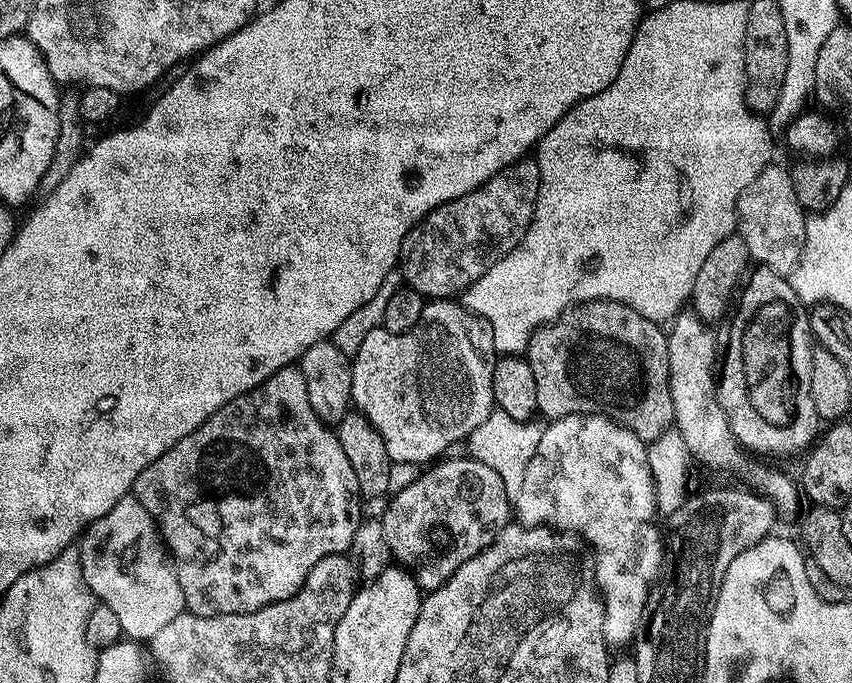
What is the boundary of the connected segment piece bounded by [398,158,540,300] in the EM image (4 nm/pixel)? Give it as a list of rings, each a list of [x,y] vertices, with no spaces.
[[[525,158],[506,166],[501,172],[494,174],[494,178],[490,178],[470,194],[462,194],[462,198],[454,198],[438,206],[433,212],[428,212],[408,231],[400,247],[398,271],[403,283],[420,292],[425,298],[446,300],[459,297],[471,284],[478,282],[478,278],[482,278],[482,274],[486,274],[486,270],[490,270],[494,262],[510,254],[510,250],[514,250],[514,246],[522,242],[534,218],[539,185],[540,175],[535,159]]]

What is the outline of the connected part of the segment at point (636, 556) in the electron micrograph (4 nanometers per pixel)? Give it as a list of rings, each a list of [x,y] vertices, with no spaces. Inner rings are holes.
[[[570,414],[557,420],[544,424],[542,442],[538,442],[538,450],[534,450],[534,458],[530,458],[530,466],[526,466],[526,475],[522,481],[522,490],[514,501],[514,516],[519,523],[526,528],[539,528],[551,526],[565,534],[575,534],[583,540],[594,557],[594,583],[598,589],[598,595],[604,601],[604,640],[613,649],[620,648],[623,644],[631,645],[636,638],[636,631],[640,629],[640,619],[644,613],[644,607],[648,604],[648,597],[654,591],[654,585],[662,575],[664,562],[665,541],[662,539],[662,528],[656,525],[658,519],[656,503],[656,480],[651,474],[648,461],[648,444],[640,440],[636,432],[632,432],[625,424],[610,419],[609,416],[599,414]]]

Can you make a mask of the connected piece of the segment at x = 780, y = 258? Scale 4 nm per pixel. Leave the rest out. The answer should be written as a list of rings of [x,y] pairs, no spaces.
[[[773,162],[746,186],[736,207],[736,232],[746,242],[749,257],[757,265],[781,274],[790,274],[800,261],[804,249],[804,222],[806,210],[794,194],[792,173],[779,162]]]

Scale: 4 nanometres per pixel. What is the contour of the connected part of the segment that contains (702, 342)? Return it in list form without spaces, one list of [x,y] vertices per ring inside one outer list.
[[[691,310],[681,311],[680,315],[671,321],[670,327],[666,335],[668,337],[668,365],[670,366],[670,394],[676,415],[674,428],[681,432],[693,461],[700,463],[701,460],[708,468],[721,468],[724,472],[736,472],[744,464],[745,453],[730,430],[730,422],[726,422],[726,414],[722,406],[718,406],[716,397],[718,348],[716,352],[716,340],[712,337],[711,330],[708,329],[711,327]]]

